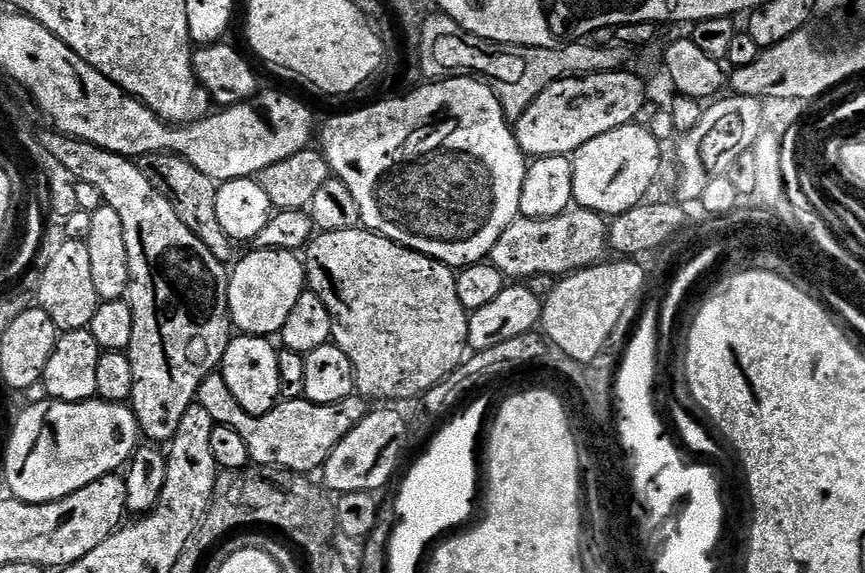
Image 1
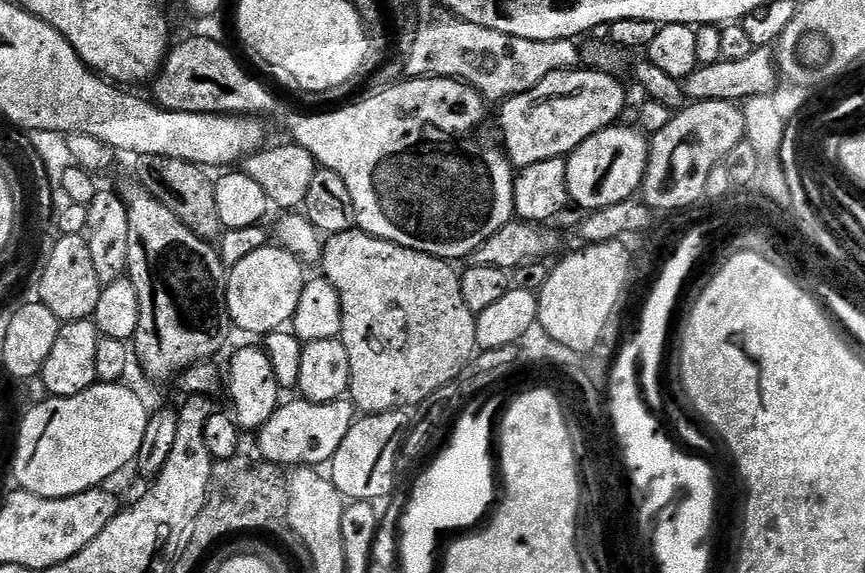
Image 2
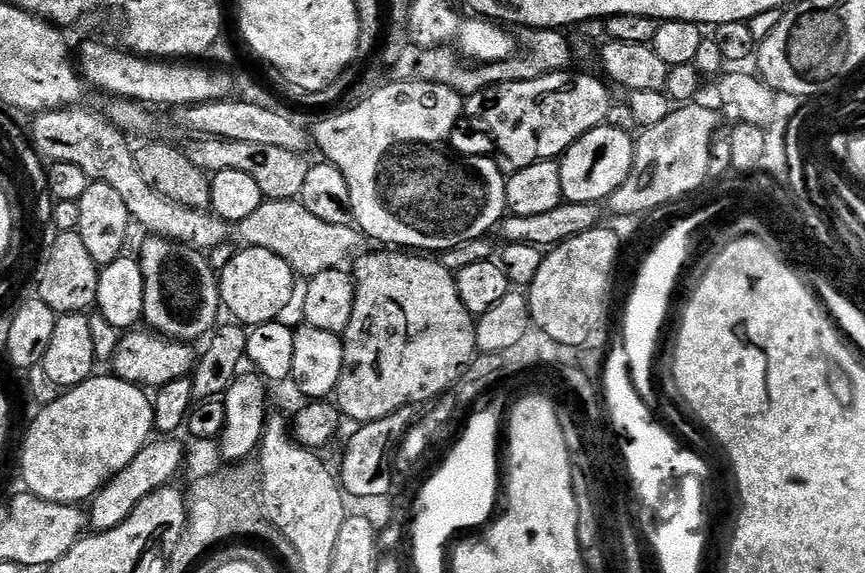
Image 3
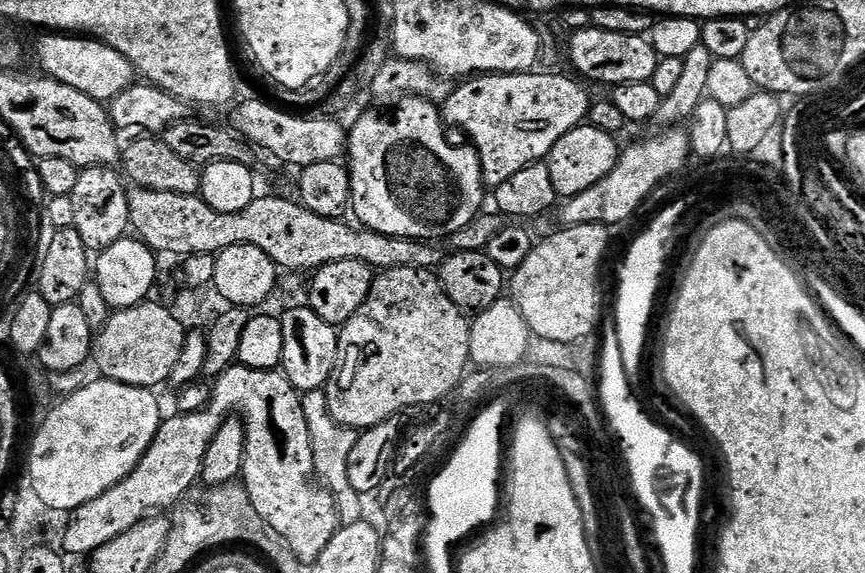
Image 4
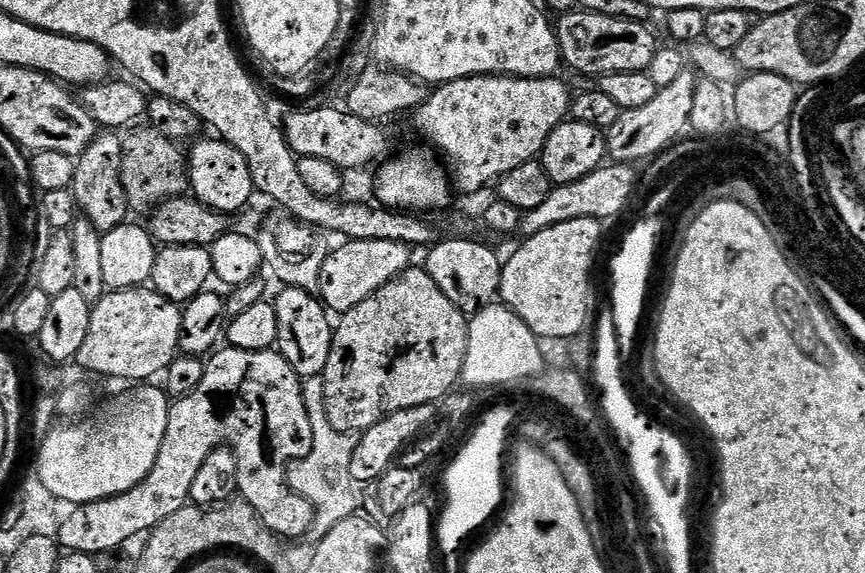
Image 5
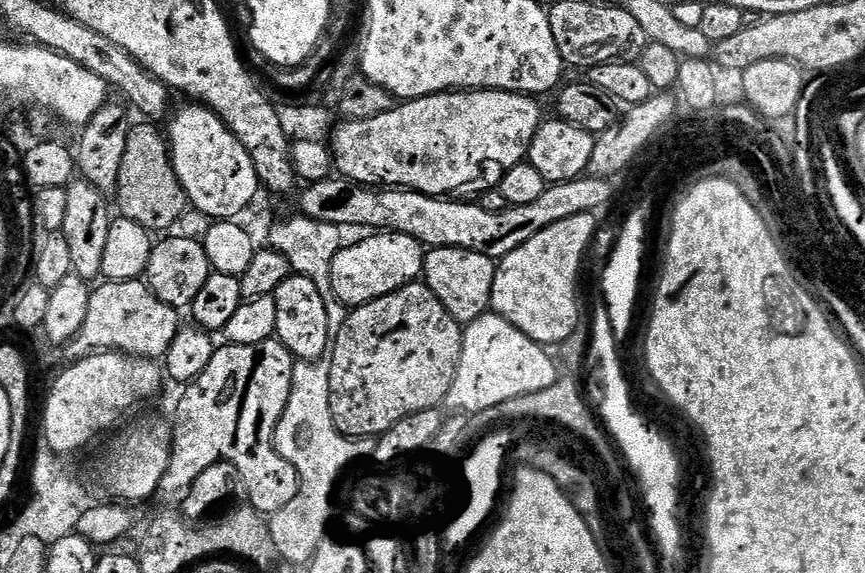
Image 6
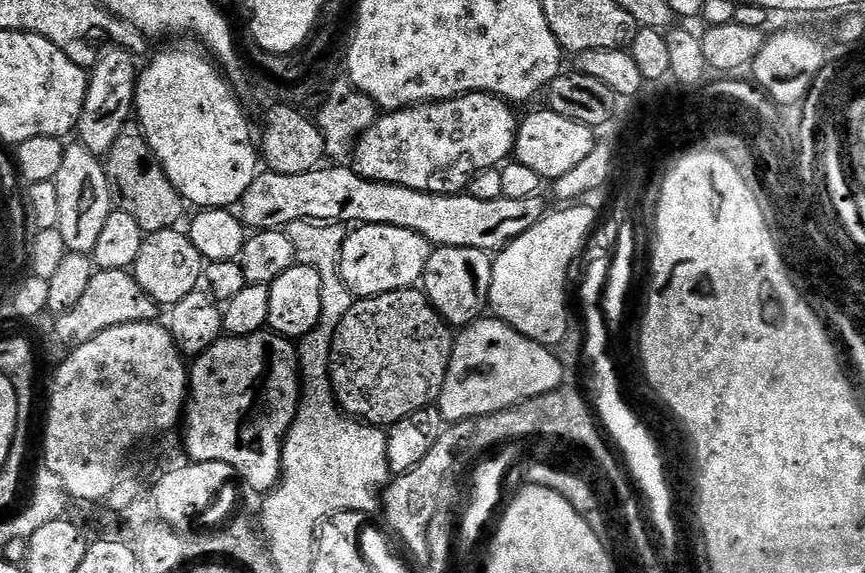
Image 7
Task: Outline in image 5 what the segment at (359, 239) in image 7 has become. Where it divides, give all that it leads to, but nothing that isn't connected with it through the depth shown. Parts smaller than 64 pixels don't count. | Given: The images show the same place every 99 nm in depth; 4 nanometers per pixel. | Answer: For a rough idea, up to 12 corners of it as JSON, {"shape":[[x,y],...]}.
{"shape":[[348,240],[320,260],[318,295],[354,310],[410,266],[409,245]]}

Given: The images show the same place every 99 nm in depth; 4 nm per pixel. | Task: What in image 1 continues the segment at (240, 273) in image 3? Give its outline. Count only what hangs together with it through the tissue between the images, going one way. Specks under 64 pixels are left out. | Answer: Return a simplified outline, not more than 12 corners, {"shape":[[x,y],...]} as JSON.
{"shape":[[258,248],[230,268],[237,333],[272,338],[306,291],[304,261]]}

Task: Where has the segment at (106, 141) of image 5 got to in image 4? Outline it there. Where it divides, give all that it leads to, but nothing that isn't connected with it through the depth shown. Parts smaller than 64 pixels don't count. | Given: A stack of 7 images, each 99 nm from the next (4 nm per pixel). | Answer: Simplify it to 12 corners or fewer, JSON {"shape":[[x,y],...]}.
{"shape":[[112,166],[85,168],[71,195],[89,253],[132,227],[129,189]]}

